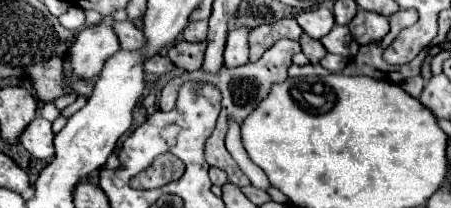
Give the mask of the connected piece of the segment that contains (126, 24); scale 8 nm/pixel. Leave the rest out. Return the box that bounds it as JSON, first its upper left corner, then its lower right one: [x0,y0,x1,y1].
[115,20,147,50]

